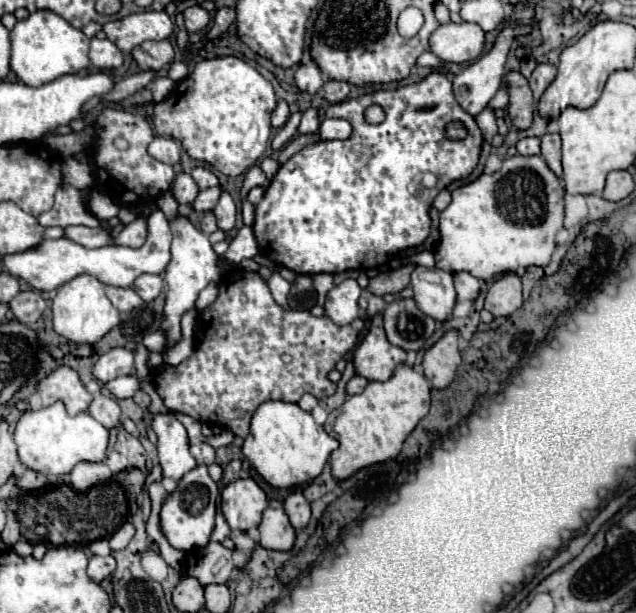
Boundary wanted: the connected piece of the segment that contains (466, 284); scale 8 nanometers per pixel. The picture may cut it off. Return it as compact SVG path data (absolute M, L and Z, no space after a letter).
M456 272L454 274L454 286L456 286L456 294L458 300L474 300L480 292L480 282L478 278L474 278L468 272Z

